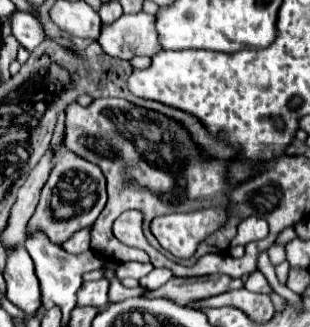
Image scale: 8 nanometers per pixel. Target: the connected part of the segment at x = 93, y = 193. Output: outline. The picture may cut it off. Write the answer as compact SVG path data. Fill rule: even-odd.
M66 150L64 156L58 158L56 166L50 172L48 182L42 188L40 204L34 212L34 216L30 218L28 228L44 230L50 240L54 240L54 242L58 240L60 244L64 242L62 244L64 250L68 250L72 254L80 254L90 248L90 228L86 228L86 226L94 224L94 220L104 210L104 204L106 204L106 178L104 178L102 170L96 164L78 158L78 154ZM76 230L82 230L82 232L76 232Z

